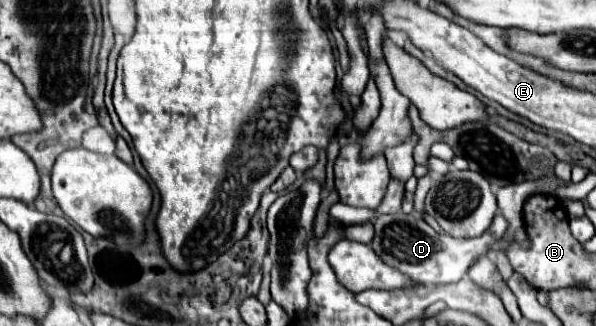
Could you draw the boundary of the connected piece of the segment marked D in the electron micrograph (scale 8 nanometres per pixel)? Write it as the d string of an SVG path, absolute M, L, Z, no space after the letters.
M498 212L490 224L490 228L478 236L478 238L452 238L452 236L440 236L436 234L424 220L416 218L414 214L386 214L378 216L374 220L374 238L370 242L372 250L384 264L400 270L404 276L408 276L416 284L454 284L460 278L464 278L470 264L488 252L488 248L504 236L508 230L508 220Z

